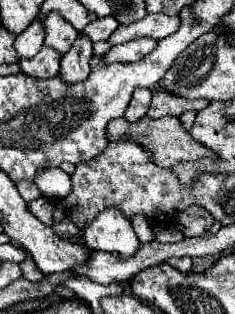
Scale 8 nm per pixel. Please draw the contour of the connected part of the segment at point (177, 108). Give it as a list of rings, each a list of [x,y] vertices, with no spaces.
[[[156,92],[148,110],[150,118],[164,118],[164,116],[176,116],[180,118],[184,112],[194,110],[200,112],[208,106],[208,100],[178,100],[178,96],[170,96],[166,92]]]

